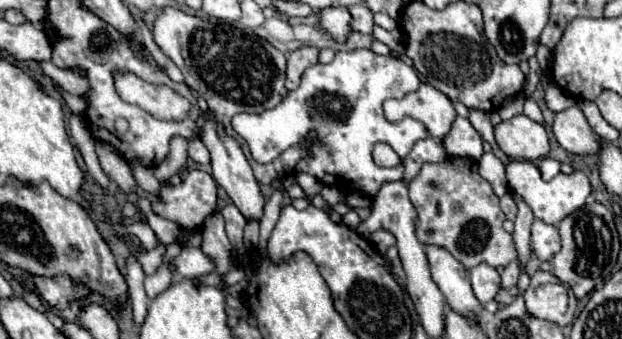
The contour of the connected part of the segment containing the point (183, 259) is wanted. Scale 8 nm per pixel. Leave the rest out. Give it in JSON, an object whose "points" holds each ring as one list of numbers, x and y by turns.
{"points":[[184,247,180,255,174,259,174,263,176,263,176,271,188,279,206,275,216,269,214,263,202,253,200,247]]}

